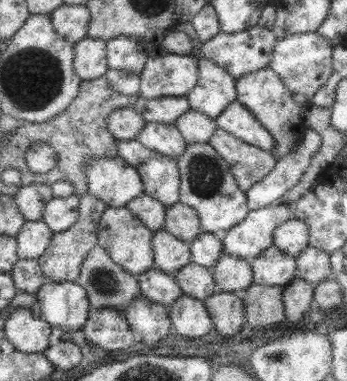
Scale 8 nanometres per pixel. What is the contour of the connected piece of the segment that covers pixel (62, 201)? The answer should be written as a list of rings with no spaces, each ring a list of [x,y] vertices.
[[[76,194],[69,197],[55,196],[48,202],[43,214],[44,222],[55,232],[67,231],[76,224],[80,216],[80,197]]]

